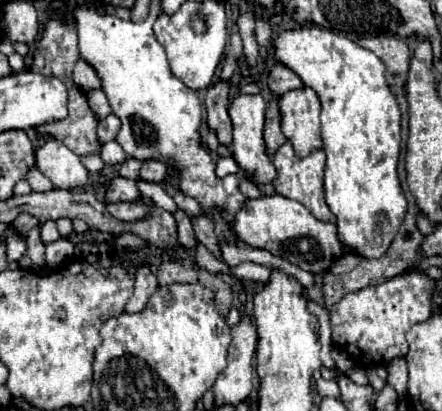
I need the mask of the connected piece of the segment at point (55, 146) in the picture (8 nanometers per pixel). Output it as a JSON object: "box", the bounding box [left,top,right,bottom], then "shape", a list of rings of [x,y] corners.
{"box":[36,139,88,189],"shape":[[[48,139],[38,145],[36,167],[54,183],[56,189],[74,189],[88,181],[88,171],[80,157],[58,139]]]}

